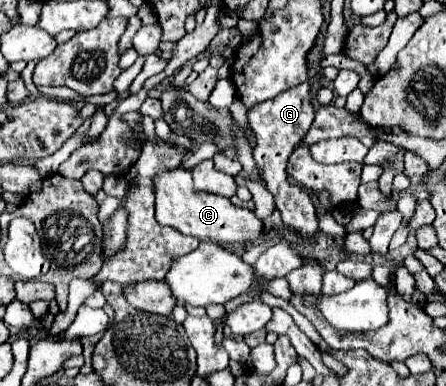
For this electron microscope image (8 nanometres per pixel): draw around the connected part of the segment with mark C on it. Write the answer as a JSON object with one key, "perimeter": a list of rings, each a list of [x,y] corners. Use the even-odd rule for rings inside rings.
{"perimeter":[[[181,167],[155,177],[155,217],[161,225],[175,227],[183,235],[191,235],[201,241],[209,239],[213,243],[221,243],[221,241],[251,243],[265,235],[263,221],[257,219],[253,211],[235,207],[223,195],[195,191],[191,171],[185,171]]]}

